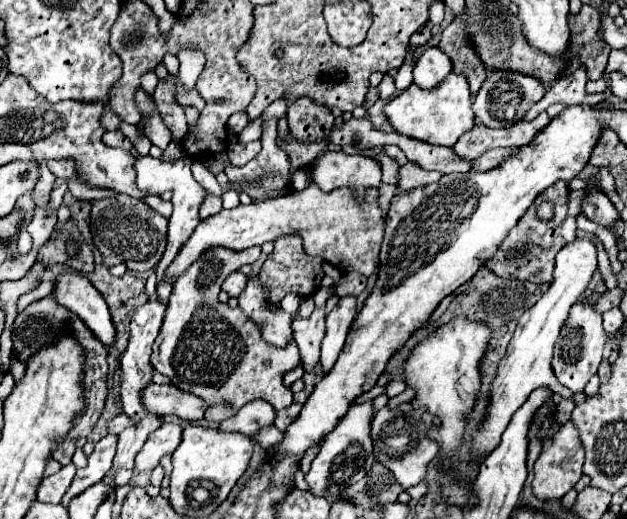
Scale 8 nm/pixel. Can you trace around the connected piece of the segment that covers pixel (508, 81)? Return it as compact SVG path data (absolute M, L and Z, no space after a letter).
M494 69L488 71L488 77L482 83L482 89L474 97L474 113L478 121L482 121L486 127L506 127L512 123L518 123L524 113L544 97L546 89L544 85L528 73L518 73L518 71L508 71L508 69Z

